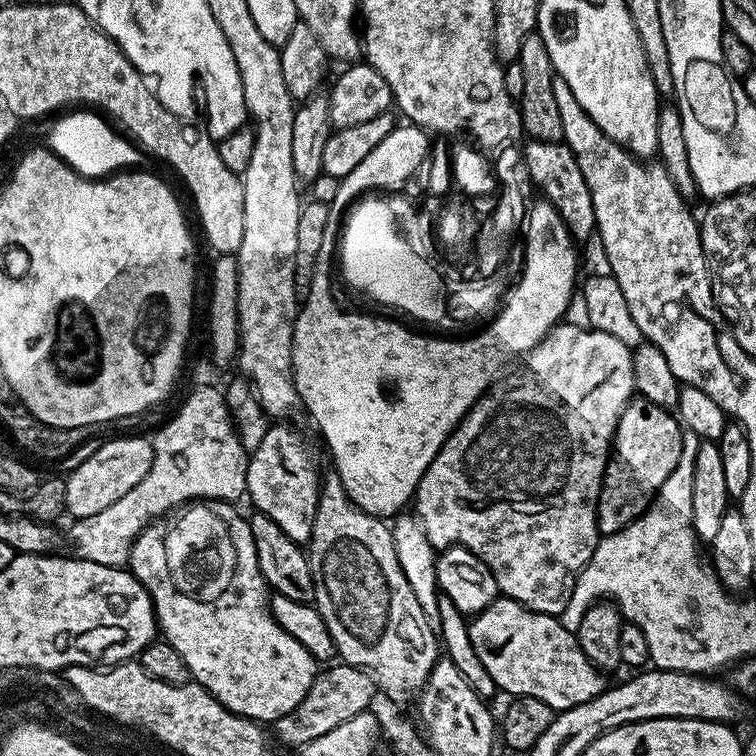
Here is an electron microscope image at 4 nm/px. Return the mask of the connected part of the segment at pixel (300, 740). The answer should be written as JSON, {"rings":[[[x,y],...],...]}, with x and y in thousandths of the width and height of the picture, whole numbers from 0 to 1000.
{"rings":[[[444,878],[422,890],[418,901],[410,907],[405,923],[384,939],[384,944],[373,944],[373,950],[362,954],[365,974],[381,989],[396,992],[403,984],[415,981],[415,976],[426,976],[426,971],[437,971],[442,960],[452,960],[452,955],[463,955],[468,944],[479,944],[488,940],[493,934],[492,925],[500,921],[497,902],[489,889],[466,878]]]}

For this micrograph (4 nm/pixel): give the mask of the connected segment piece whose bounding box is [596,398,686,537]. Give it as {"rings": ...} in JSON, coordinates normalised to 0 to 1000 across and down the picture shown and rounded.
{"rings":[[[851,526],[831,530],[812,578],[812,608],[833,634],[827,640],[800,639],[794,648],[794,663],[788,665],[788,700],[795,710],[810,709],[835,693],[843,683],[856,673],[858,657],[840,656],[841,640],[852,640],[861,630],[877,632],[890,628],[899,618],[907,589],[902,573],[902,561],[885,541],[872,540],[865,532]]]}

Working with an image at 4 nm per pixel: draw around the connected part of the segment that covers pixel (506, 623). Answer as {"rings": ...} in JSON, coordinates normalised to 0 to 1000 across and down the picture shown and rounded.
{"rings":[[[659,791],[648,802],[643,802],[640,810],[628,811],[619,828],[619,843],[627,854],[627,865],[632,865],[638,881],[643,881],[643,892],[648,892],[663,917],[673,915],[671,919],[677,923],[705,921],[722,929],[731,943],[770,934],[770,929],[780,929],[787,921],[796,918],[802,909],[802,901],[788,885],[790,880],[772,864],[755,829],[747,828],[737,816],[704,810],[683,794]]]}

